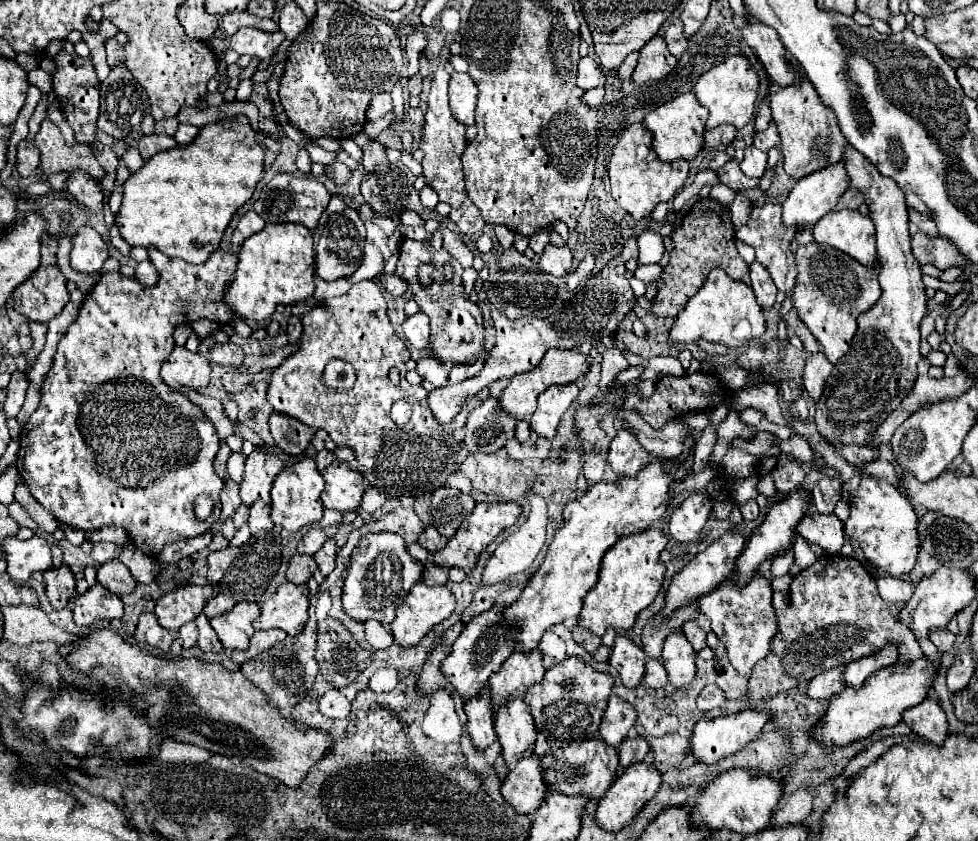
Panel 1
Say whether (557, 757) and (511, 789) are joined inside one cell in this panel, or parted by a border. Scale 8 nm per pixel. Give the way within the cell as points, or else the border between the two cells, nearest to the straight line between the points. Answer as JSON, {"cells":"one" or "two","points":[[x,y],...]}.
{"cells":"two","points":[[541,755],[543,766],[542,776],[544,777],[544,780],[546,780],[546,782],[549,784],[549,791]]}

